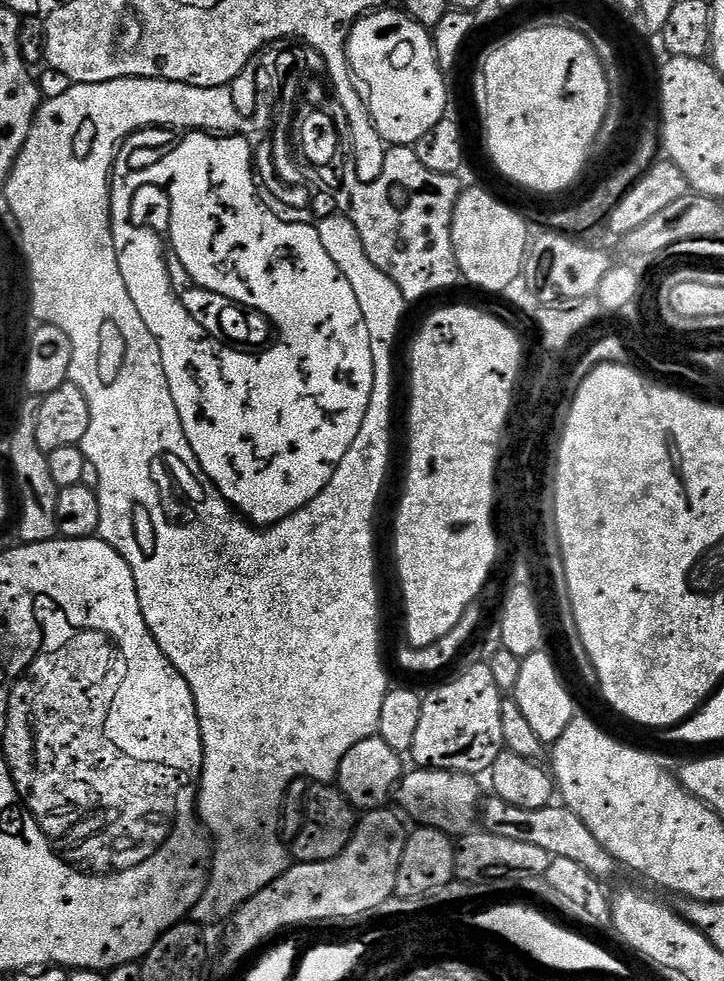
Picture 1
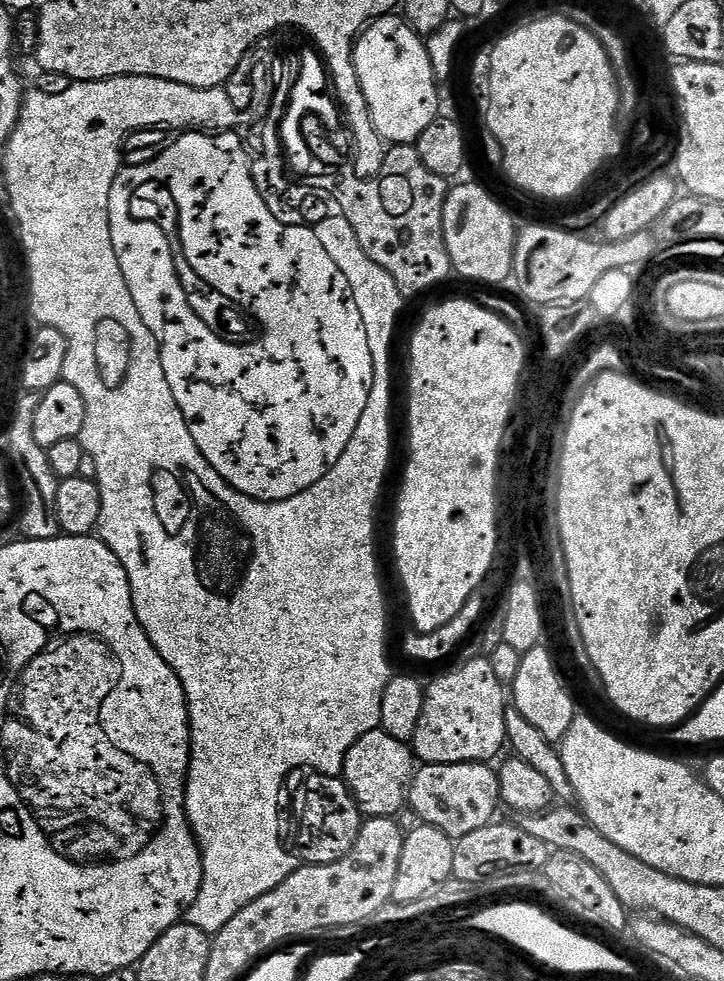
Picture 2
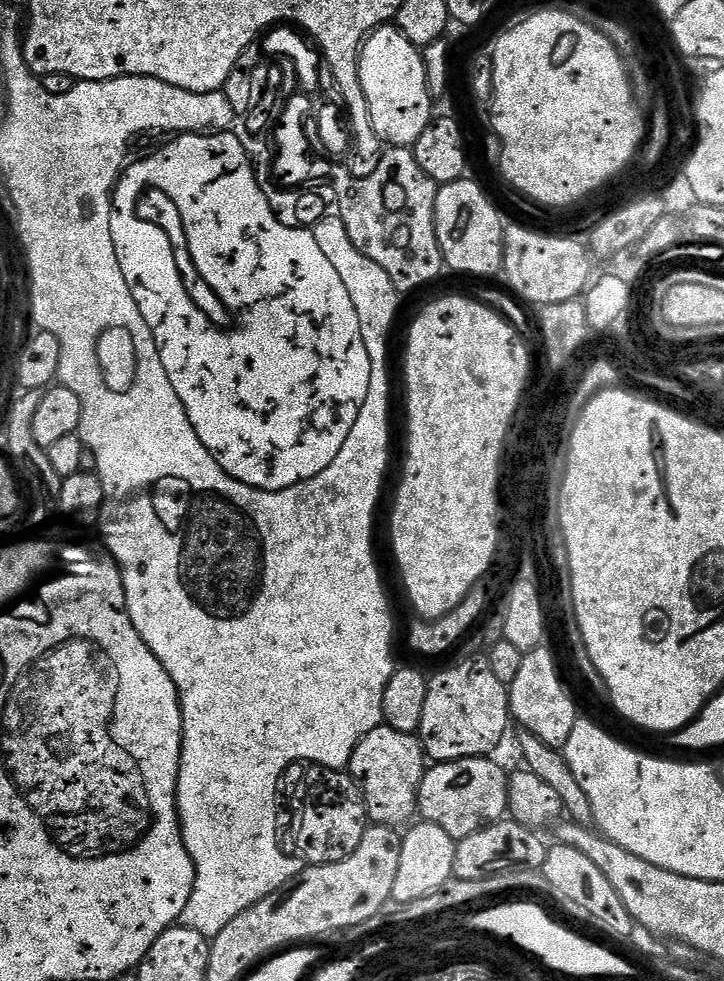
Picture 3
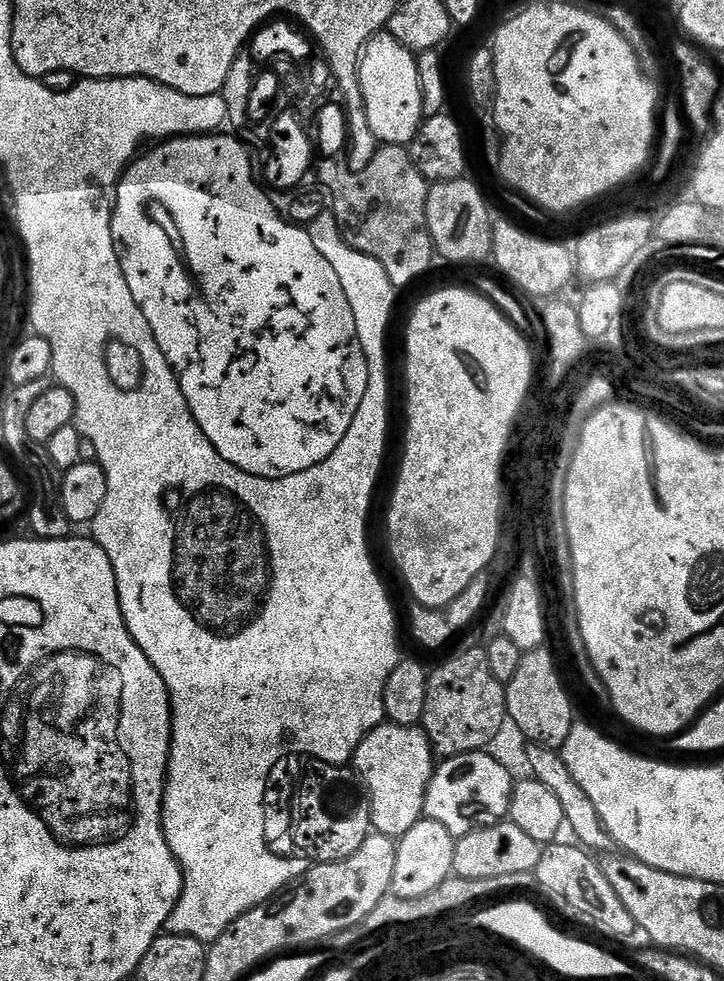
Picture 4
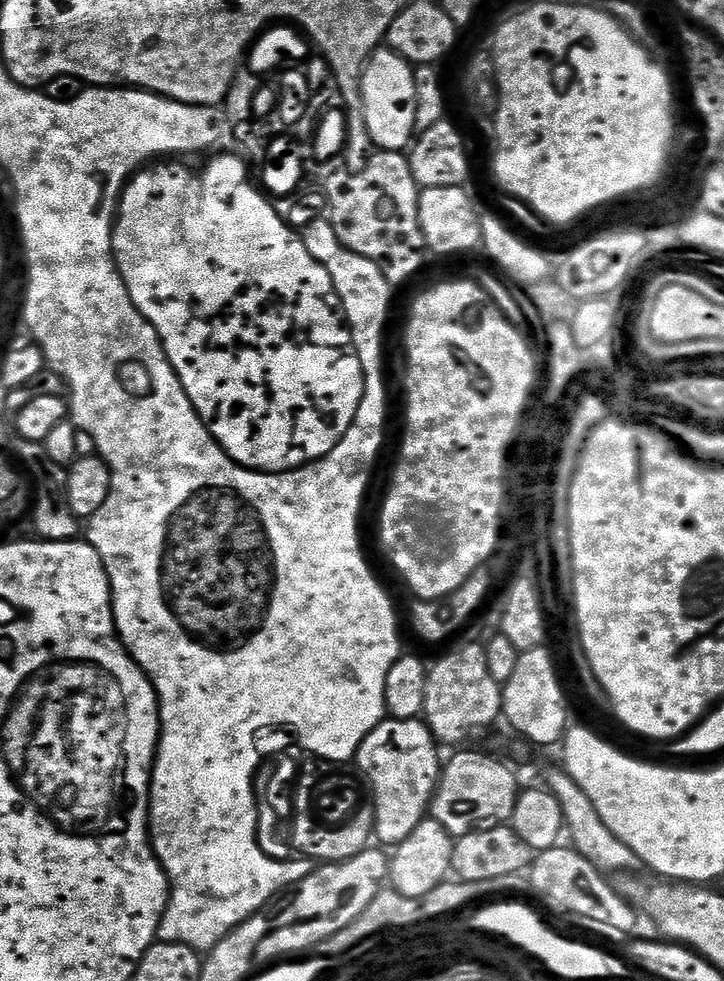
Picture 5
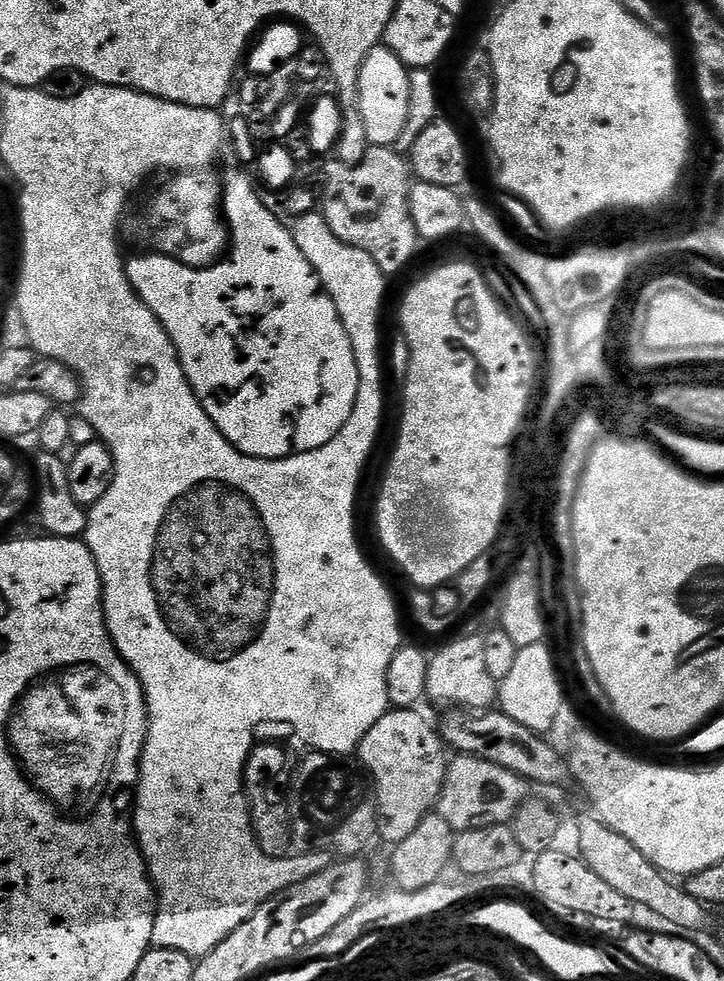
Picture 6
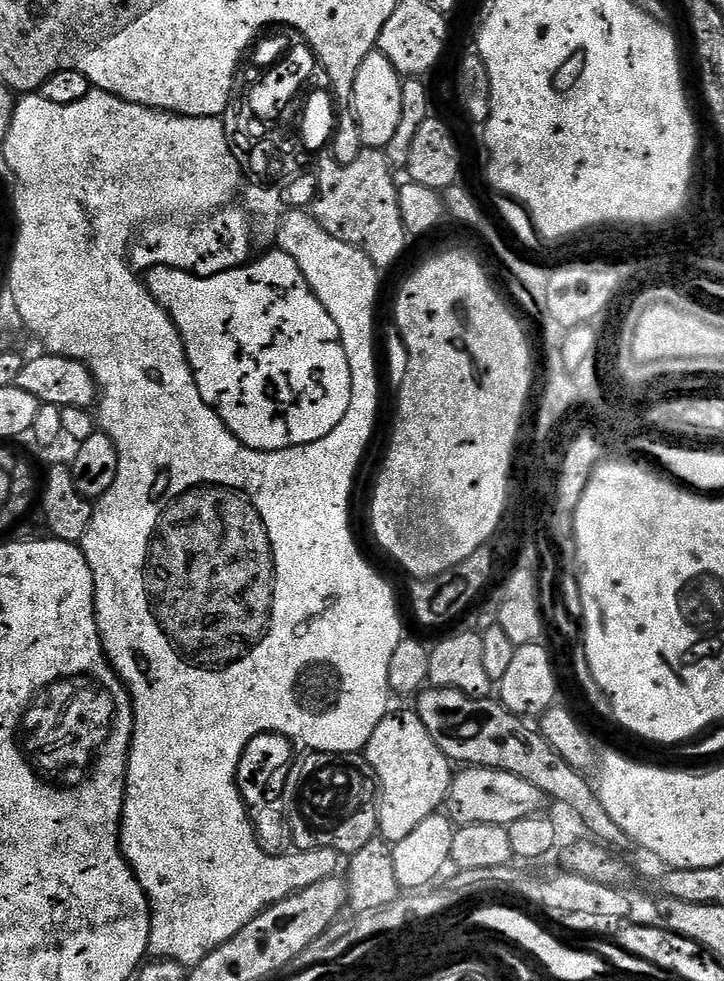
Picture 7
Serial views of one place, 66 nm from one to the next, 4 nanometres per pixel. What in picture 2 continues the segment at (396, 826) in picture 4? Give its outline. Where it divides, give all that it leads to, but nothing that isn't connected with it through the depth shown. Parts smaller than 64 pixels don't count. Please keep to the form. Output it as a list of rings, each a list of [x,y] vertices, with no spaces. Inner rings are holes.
[[[377,730],[367,732],[348,748],[342,778],[358,802],[361,817],[396,818],[400,811],[405,811],[408,786],[412,783],[413,775],[414,753],[411,747],[398,738],[390,738],[390,734],[383,730]]]

